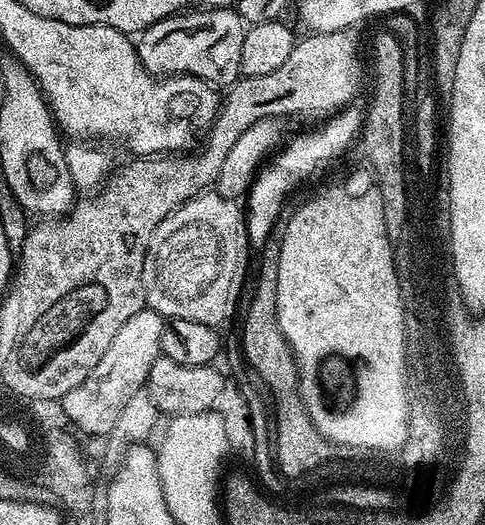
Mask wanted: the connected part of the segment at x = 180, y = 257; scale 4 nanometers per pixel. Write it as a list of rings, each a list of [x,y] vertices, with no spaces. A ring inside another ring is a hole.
[[[202,191],[191,197],[189,201],[178,206],[176,212],[167,215],[160,227],[156,227],[148,243],[142,282],[146,308],[156,310],[161,317],[192,319],[192,323],[222,327],[238,301],[238,293],[234,288],[246,273],[246,218],[239,202],[237,205],[230,197],[221,197],[218,193],[210,192],[214,191]]]

